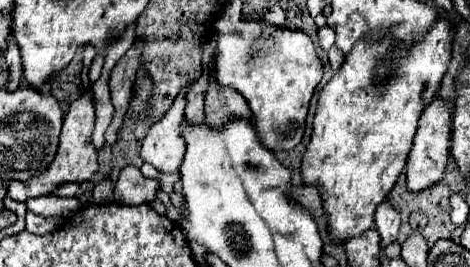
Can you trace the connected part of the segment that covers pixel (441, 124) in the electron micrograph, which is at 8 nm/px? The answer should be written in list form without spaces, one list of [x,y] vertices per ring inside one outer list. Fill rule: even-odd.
[[[435,99],[429,107],[425,107],[425,113],[419,119],[419,129],[413,139],[413,147],[407,157],[405,165],[405,177],[407,177],[407,187],[409,191],[421,191],[425,187],[431,187],[433,183],[443,179],[447,155],[449,155],[449,137],[451,137],[451,119],[449,111],[445,109],[445,103],[441,99]]]

